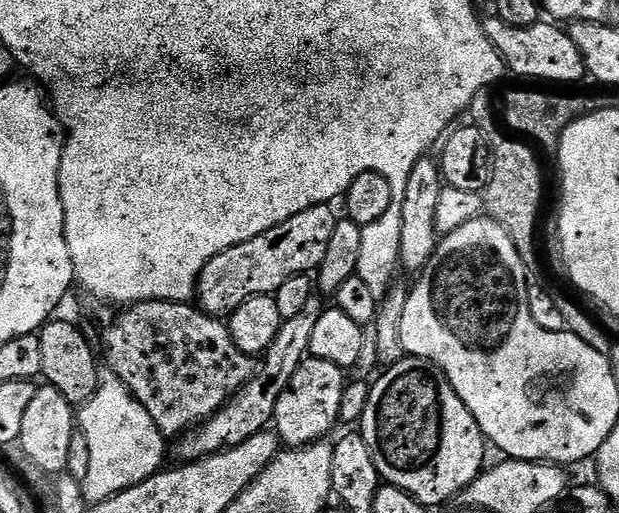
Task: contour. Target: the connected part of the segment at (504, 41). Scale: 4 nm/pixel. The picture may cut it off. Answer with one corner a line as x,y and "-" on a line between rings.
489,16
488,21
483,22
484,34
494,43
494,47
500,53
500,58
504,60
509,74
517,73
520,77
533,77
533,82
548,83
544,81
561,81
561,86
572,87
575,81
585,80
586,70
584,60
578,51
569,32
564,33
559,24
541,23
530,27
510,27
500,17

